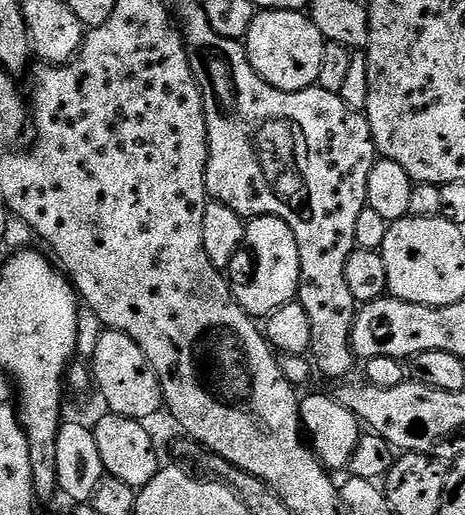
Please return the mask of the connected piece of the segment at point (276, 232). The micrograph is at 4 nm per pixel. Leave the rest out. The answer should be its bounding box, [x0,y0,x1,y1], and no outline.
[236,215,300,317]

